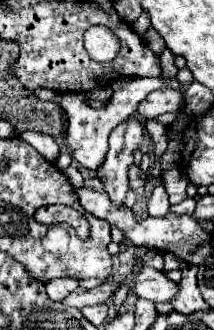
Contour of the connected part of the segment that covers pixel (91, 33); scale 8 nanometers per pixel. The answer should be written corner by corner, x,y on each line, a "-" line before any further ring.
93,25
85,31
85,49
95,61
111,61
119,53
119,39
111,29

